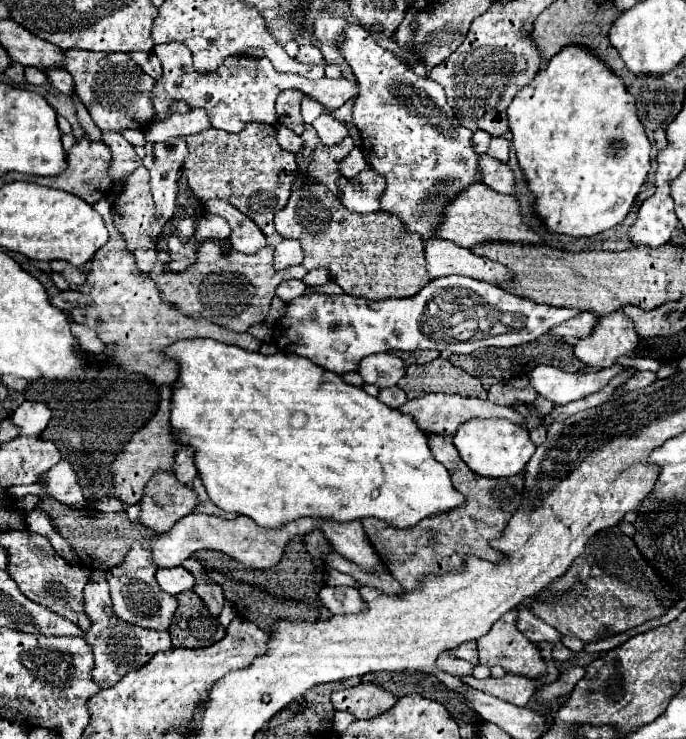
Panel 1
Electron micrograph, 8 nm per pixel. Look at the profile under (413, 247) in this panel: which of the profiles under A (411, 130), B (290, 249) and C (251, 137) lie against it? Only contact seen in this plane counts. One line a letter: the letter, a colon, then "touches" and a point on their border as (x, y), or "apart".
A: touches (401, 224)
B: touches (301, 246)
C: touches (285, 203)

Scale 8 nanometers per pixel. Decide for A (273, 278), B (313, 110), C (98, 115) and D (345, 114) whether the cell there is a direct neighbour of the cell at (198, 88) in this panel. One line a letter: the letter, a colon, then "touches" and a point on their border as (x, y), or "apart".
A: apart
B: touches (315, 99)
C: touches (153, 101)
D: touches (343, 103)

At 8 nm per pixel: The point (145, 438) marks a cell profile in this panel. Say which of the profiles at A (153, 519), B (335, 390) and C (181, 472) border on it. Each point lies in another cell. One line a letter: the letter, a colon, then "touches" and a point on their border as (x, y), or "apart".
A: touches (149, 481)
B: touches (170, 416)
C: touches (175, 456)

